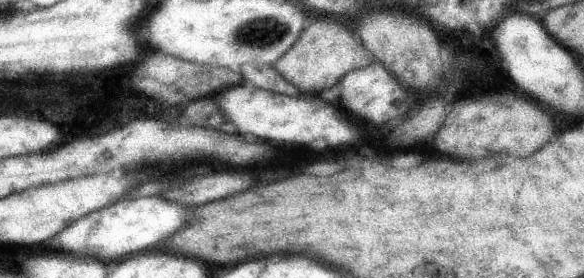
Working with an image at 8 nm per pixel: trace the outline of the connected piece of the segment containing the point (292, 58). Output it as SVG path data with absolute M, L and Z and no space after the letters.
M317 17L301 31L293 46L271 65L285 81L297 87L301 95L315 96L331 88L348 72L366 67L374 61L363 43L343 23Z

